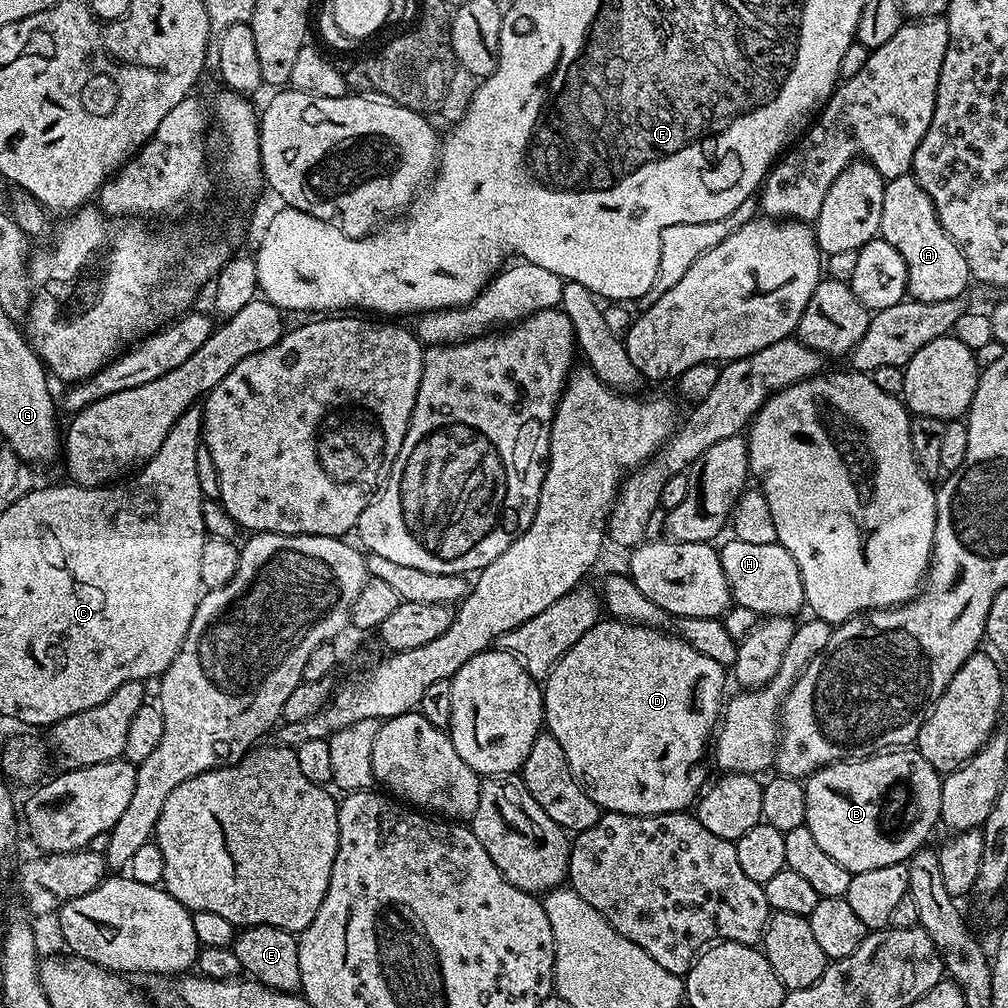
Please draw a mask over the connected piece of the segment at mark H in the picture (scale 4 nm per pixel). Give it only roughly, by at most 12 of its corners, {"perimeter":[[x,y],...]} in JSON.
{"perimeter":[[729,538],[718,551],[736,604],[760,618],[805,607],[794,554]]}

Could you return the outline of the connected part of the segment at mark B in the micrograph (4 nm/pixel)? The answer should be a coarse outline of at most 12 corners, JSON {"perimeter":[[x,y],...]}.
{"perimeter":[[908,746],[807,777],[818,846],[853,874],[909,861],[941,773]]}

